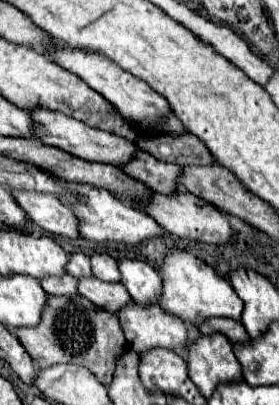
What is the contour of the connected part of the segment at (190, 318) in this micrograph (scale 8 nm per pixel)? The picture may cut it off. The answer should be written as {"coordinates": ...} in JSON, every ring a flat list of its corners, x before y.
{"coordinates":[[172,251,164,265,160,267,160,277,164,279,162,287,162,309,184,323,202,323,212,317,228,317,234,321,242,321,242,299,236,295,232,285,220,277,210,265,194,257,186,251]]}

